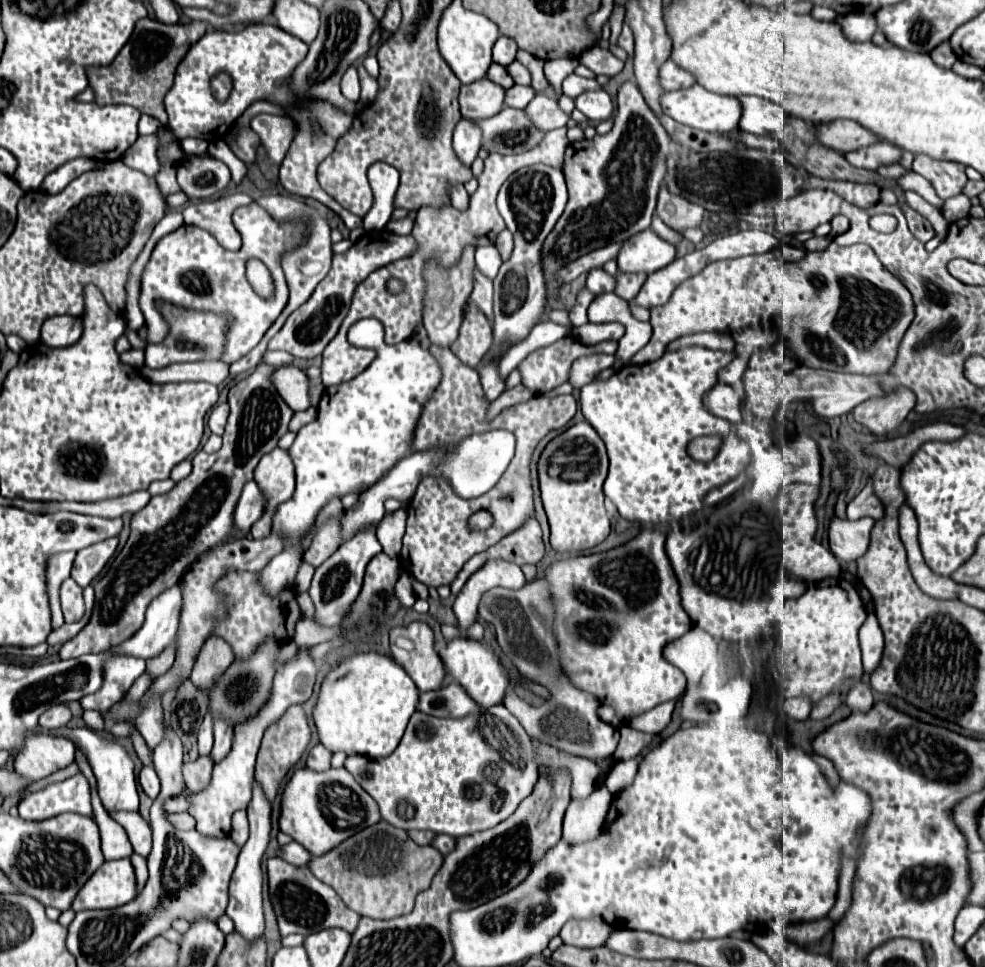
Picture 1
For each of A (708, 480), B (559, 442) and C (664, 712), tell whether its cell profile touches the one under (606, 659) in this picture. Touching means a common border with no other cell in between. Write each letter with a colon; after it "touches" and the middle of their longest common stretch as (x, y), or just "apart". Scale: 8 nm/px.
A: touches (648, 526)
B: touches (578, 553)
C: touches (660, 703)

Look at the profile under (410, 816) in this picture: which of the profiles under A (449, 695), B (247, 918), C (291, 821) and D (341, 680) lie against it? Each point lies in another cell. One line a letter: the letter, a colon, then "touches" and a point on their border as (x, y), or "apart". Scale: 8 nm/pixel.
A: touches (444, 717)
B: apart
C: touches (364, 790)
D: touches (393, 750)

